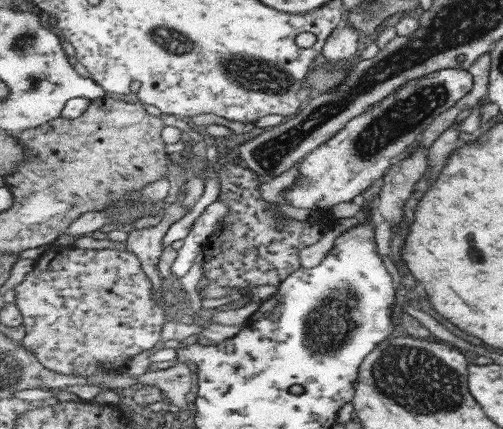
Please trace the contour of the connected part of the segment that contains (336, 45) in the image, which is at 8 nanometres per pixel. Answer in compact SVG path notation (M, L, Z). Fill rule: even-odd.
M348 22L343 23L327 39L322 58L331 61L331 63L357 59L359 36L361 33L357 29L353 29Z

